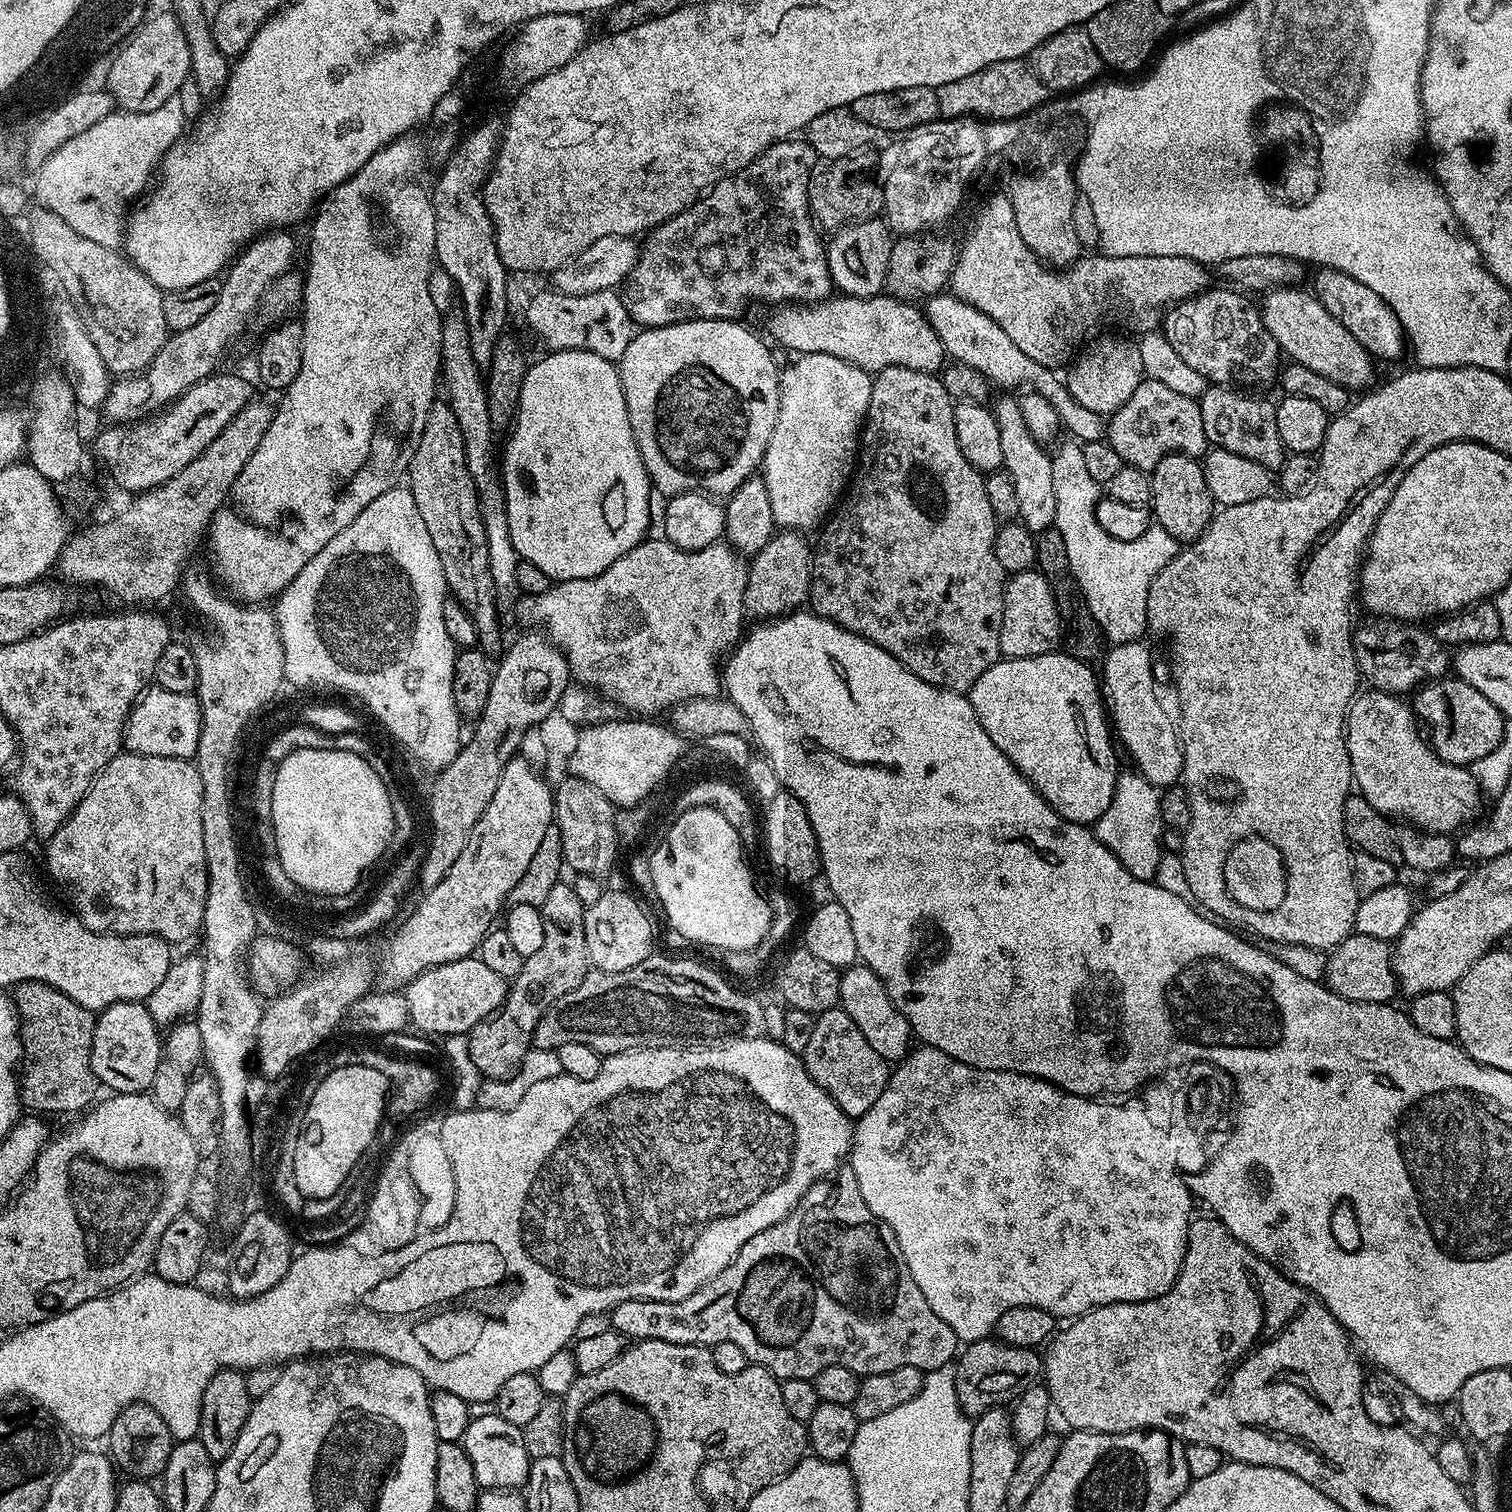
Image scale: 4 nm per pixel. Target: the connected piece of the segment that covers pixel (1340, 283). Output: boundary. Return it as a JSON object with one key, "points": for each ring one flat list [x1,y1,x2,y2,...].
{"points":[[1320,266,1315,272,1316,277,1310,288,1316,299,1322,302,1322,306,1326,306,1326,310,1330,310,1330,314,1334,314,1334,318,1338,318,1338,322,1342,322,1342,326,1346,326,1346,330,1350,330,1350,334,1354,334,1354,338,1358,338,1358,342,1362,342,1372,357,1396,360,1406,352,1403,326,1398,322,1394,310,1390,310,1388,303,1378,298,1370,286,1362,286,1362,282,1350,278,1345,272,1339,272,1337,268]]}

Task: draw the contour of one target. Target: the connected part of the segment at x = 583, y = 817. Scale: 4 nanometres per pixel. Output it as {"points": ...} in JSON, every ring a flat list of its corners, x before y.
{"points":[[567,778,554,792,554,827,562,834,562,850,564,863,576,874,603,877,603,872,612,868,618,850,615,832,617,809,602,794,602,790,594,790,590,782]]}

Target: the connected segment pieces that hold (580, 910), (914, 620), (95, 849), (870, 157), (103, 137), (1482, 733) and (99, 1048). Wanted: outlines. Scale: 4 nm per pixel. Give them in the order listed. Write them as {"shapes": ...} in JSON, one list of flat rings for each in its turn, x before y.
{"shapes":[[[571,883,556,884,539,909,542,914,542,927,546,934,541,948,535,954,524,957,522,970,516,975,516,979,511,981,503,1004,488,1019,478,1022,466,1033,470,1058,474,1060,474,1066,478,1066,484,1080,505,1080,520,1068,524,1055,528,1053,529,1048,533,1047,532,1031,538,1026,538,1022,546,1014,548,1007,558,998,562,998,562,994,574,990,574,986,578,986,578,982,582,982,590,971,584,925,586,909,582,902,578,902,578,894,574,894]],[[890,366,875,373,870,406,862,429,862,443,858,448,858,463,850,487,839,501,834,515,823,525,825,528,820,541,815,541,814,544,810,608,816,615,833,620,839,628,874,642,874,646,886,650,886,654,890,654,903,668,922,678,922,682,943,688,945,692,966,694,974,686,974,682,982,678,984,671,1001,659,1000,627,1006,573,1002,566,998,566,998,557,994,554,998,521,994,510,990,510,990,498,986,498,984,476,977,468,970,466,970,462,966,462,966,454,962,454,962,446,958,446,958,434,954,430,955,413,954,397,948,393,939,375,910,370,906,366]],[[124,750,115,756,101,770,92,788,82,798,79,806,72,811,72,817,47,841,48,872,64,887,68,895,71,911,92,932,111,934,113,936,137,936,150,934,160,936,163,940,177,942,188,940,204,927,204,911,206,910,206,894,208,893,208,871,206,870,206,850,202,846,202,778,198,778,198,770,192,760,178,758,162,758,161,756,143,756]],[[864,146,849,156,831,161,832,172,817,171,808,186,808,205,821,229,839,230,845,224,879,217,884,211,884,189,872,181,872,167,876,164,876,152]],[[177,95,171,96,158,110,149,112,126,112,114,110,102,122,94,122,90,130,82,130,70,142,66,142,54,154,50,154,48,161,41,166,43,175,38,184,38,198,48,200,52,208,67,216,76,228,85,236,91,236,90,241,111,249,119,249,126,227,126,217,129,215,128,203,149,187,148,179,153,179,158,165,164,159,164,153,169,152,185,135,186,119,183,116,182,104]],[[1441,678,1423,685,1415,696,1415,715,1423,723,1424,720,1428,723,1427,735,1438,758,1451,764,1474,766,1502,740,1506,717,1497,710,1494,702,1490,702,1490,698,1486,698,1486,694,1478,694,1478,690,1464,680]],[[118,1002,96,1016,92,1069,97,1081,113,1093,147,1093,162,1063,162,1032,143,1003]]]}

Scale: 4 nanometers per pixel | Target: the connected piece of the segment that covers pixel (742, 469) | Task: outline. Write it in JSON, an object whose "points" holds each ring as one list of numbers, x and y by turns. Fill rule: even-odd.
{"points":[[684,318,675,324,667,324,661,328,644,328,633,335,632,341,630,341,629,345,626,347,626,352,622,354,618,361,618,367,620,370,620,381,622,382,622,394,626,398,626,410,630,414,630,426,634,430,636,445,642,454,642,462,648,471,648,479,653,489,655,489,657,493,661,492,661,497,667,498,669,496,677,496,683,492,695,492,699,490,717,498,727,498,742,486,742,482,746,482,751,476,757,475,758,469,763,465,764,455,768,449,770,438,774,434,774,426,778,422,778,410,780,409,780,372,778,371,778,367,776,368,776,360,772,357,771,350,768,349,750,329,743,328,743,326,740,325,740,322,737,322,736,320,705,320,703,318]]}

